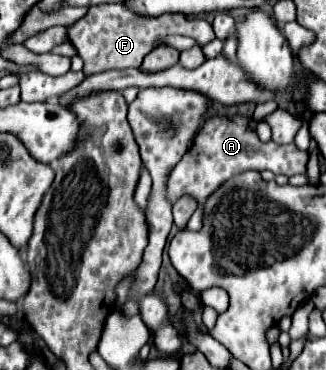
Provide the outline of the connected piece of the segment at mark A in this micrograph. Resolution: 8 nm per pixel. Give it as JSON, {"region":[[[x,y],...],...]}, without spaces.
{"region":[[[235,115],[235,117],[209,117],[205,119],[205,125],[201,133],[195,137],[195,145],[185,153],[185,157],[173,167],[167,183],[167,197],[171,203],[175,203],[181,195],[193,195],[199,205],[205,203],[205,199],[227,179],[231,179],[237,173],[243,171],[273,171],[275,175],[283,173],[287,177],[297,173],[307,173],[307,161],[309,153],[297,149],[295,145],[277,145],[275,141],[263,143],[259,141],[255,131],[249,131],[247,127],[249,117],[247,115]]]}

